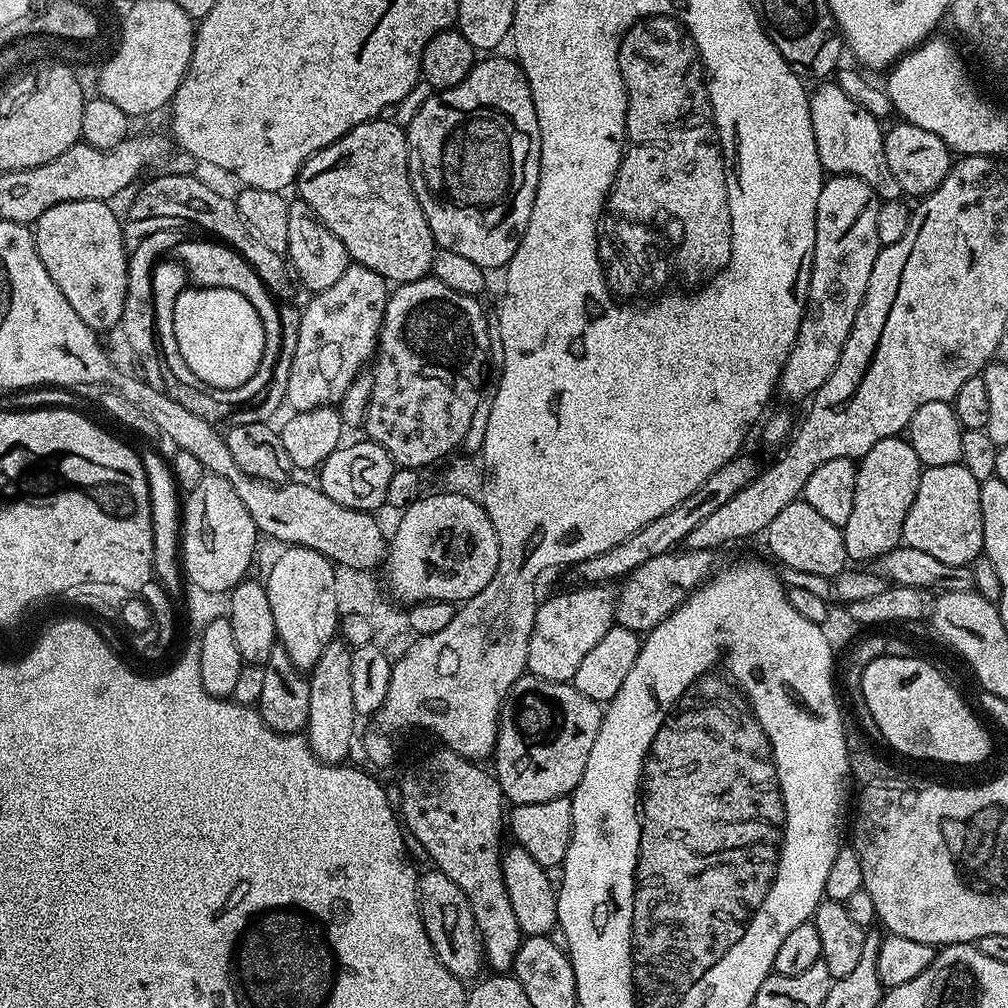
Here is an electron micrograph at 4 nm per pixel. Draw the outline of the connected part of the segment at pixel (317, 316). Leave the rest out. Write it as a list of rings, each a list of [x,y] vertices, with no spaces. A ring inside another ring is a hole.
[[[352,262],[334,286],[311,297],[300,316],[300,329],[294,340],[286,401],[293,413],[339,405],[346,390],[350,390],[350,382],[375,357],[389,295],[389,281],[374,270]]]

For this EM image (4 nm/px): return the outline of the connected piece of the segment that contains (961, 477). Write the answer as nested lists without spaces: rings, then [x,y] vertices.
[[[964,464],[950,466],[934,466],[924,468],[918,482],[918,494],[914,494],[914,502],[910,506],[910,514],[906,514],[903,543],[914,550],[923,550],[942,562],[950,562],[950,566],[971,566],[984,550],[984,523],[982,522],[982,502],[980,501],[980,481],[966,470]]]

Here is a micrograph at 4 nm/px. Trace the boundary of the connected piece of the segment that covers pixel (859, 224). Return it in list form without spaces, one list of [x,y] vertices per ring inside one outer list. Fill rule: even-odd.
[[[829,175],[825,179],[818,194],[808,302],[798,330],[798,338],[786,358],[784,369],[780,371],[779,395],[789,396],[792,400],[807,401],[815,396],[826,378],[830,378],[842,354],[842,346],[846,346],[846,338],[854,326],[854,318],[862,306],[862,298],[870,282],[870,270],[874,270],[874,262],[882,247],[878,238],[878,212],[881,203],[880,197],[874,194],[874,190],[870,190],[870,186],[866,186],[866,182],[862,182],[862,178]]]

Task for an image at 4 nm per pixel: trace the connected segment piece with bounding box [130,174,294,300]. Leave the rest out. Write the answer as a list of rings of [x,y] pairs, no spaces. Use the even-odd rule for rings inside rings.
[[[164,174],[148,181],[134,196],[130,204],[130,216],[138,222],[162,220],[158,222],[190,222],[210,233],[219,241],[236,249],[249,265],[259,274],[259,278],[273,297],[282,300],[294,294],[292,276],[285,257],[268,249],[250,226],[242,221],[235,201],[208,186],[204,181],[190,174]]]

